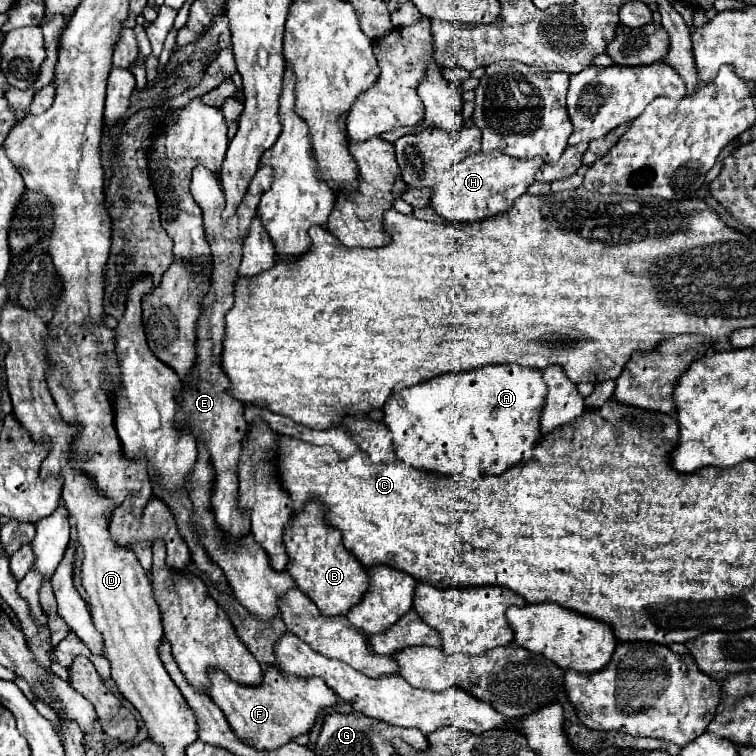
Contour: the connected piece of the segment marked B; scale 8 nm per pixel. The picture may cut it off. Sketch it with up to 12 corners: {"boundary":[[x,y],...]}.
{"boundary":[[309,502],[289,520],[287,572],[321,614],[345,616],[367,570]]}

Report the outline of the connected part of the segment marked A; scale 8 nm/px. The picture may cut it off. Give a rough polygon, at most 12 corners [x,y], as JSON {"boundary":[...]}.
{"boundary":[[491,364],[393,394],[397,458],[501,474],[541,442],[541,370]]}

